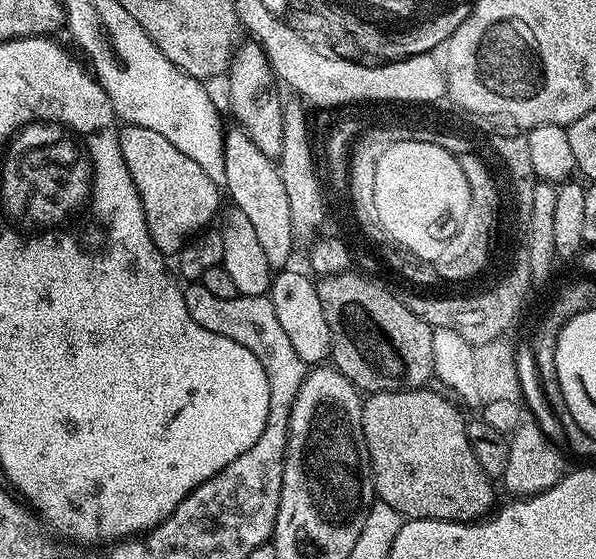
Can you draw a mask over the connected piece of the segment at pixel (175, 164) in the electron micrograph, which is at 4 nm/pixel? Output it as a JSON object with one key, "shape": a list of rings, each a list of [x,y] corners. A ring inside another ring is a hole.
{"shape":[[[128,124],[118,131],[118,138],[124,165],[127,166],[128,173],[131,174],[132,181],[135,182],[137,193],[140,196],[151,240],[161,253],[166,256],[175,256],[186,241],[208,227],[212,218],[214,221],[218,215],[221,208],[221,205],[219,206],[220,185],[213,183],[211,178],[200,169],[197,162],[176,150],[175,146],[172,146],[163,134],[158,134],[155,130]]]}

